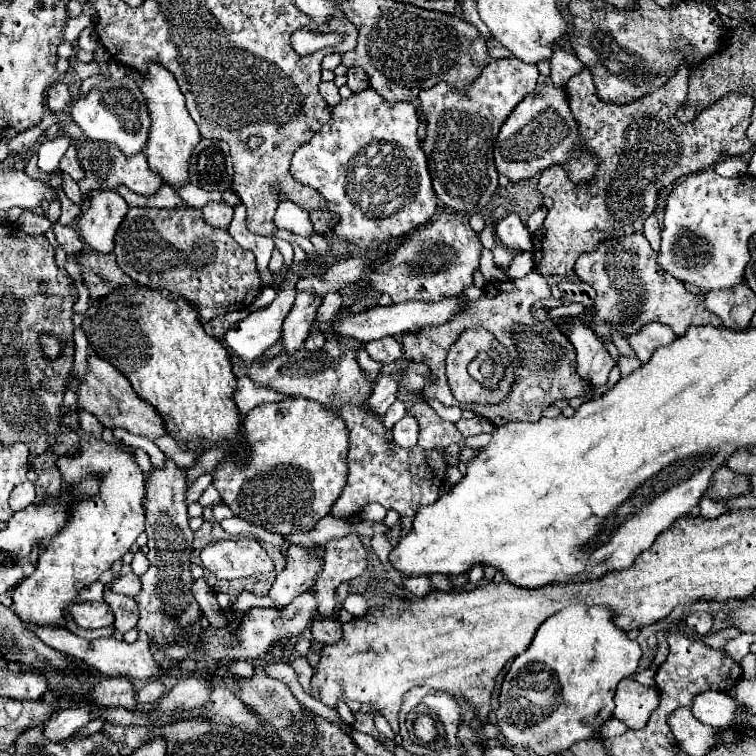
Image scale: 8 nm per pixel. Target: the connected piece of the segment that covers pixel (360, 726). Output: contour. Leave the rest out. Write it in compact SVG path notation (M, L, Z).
M354 711L354 729L356 731L362 731L362 733L368 733L368 735L372 735L374 739L378 739L382 743L386 742L386 737L378 733L378 729L374 727L374 721L372 721L372 715L370 713L362 715L360 711Z

